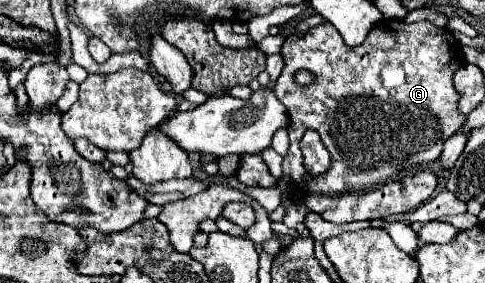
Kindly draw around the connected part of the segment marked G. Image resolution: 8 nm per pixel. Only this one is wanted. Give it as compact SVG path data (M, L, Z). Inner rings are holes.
M382 20L380 26L374 26L368 34L368 38L360 44L360 46L348 46L340 32L332 26L332 24L320 24L320 26L314 26L310 28L304 36L300 36L296 30L292 30L286 40L284 40L284 46L280 50L282 58L284 58L284 70L280 74L280 78L276 80L274 84L274 94L276 98L286 106L288 110L288 116L290 116L290 124L288 124L288 136L290 136L290 148L288 148L288 154L284 156L282 160L282 170L284 170L284 180L296 184L296 186L302 186L306 188L308 192L316 192L316 194L344 194L344 192L362 192L366 188L372 188L376 184L384 184L388 180L394 180L400 176L400 172L416 172L416 170L422 170L426 168L430 162L434 162L438 156L440 156L440 150L442 150L442 144L460 130L460 126L464 124L464 114L458 112L456 108L456 102L458 102L458 92L454 90L454 84L452 84L452 74L458 66L452 66L454 60L458 58L458 40L452 36L452 32L448 28L438 28L434 26L432 22L416 22L416 24L406 24L402 20ZM296 70L310 70L314 72L316 80L312 86L298 86L294 82L294 72ZM306 130L316 130L326 146L326 150L330 152L332 156L332 162L330 162L330 168L324 172L324 174L318 174L318 176L308 176L310 172L306 170L304 166L304 160L302 160L302 152L300 152L300 138L304 136Z

